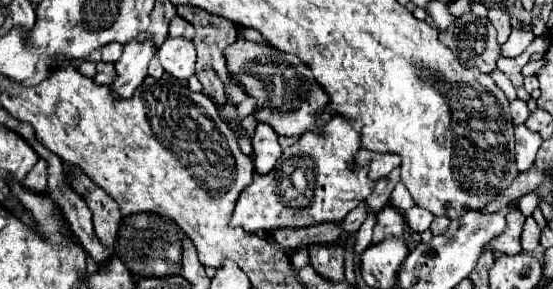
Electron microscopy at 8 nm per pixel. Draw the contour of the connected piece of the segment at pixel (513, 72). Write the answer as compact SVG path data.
M521 54L517 58L499 58L497 60L497 68L509 76L509 80L517 88L517 96L521 100L529 100L529 94L523 88L523 74L521 74L521 68L527 64L527 60L529 60L529 54Z

